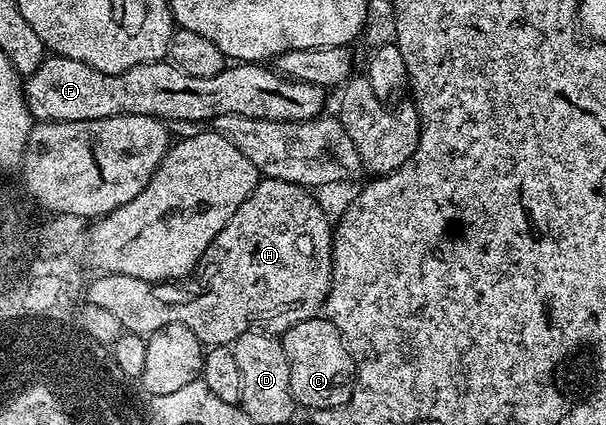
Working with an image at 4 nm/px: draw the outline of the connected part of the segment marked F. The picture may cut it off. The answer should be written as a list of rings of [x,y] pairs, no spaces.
[[[51,54],[44,59],[42,66],[32,74],[32,76],[26,77],[25,80],[25,95],[28,99],[27,101],[27,109],[31,111],[32,117],[36,121],[42,122],[45,120],[96,120],[97,118],[109,118],[110,116],[158,116],[160,120],[164,122],[174,122],[176,120],[189,120],[192,122],[200,122],[199,120],[207,120],[207,122],[214,121],[216,116],[244,116],[245,118],[257,118],[258,120],[272,120],[273,122],[297,122],[298,120],[314,120],[322,115],[324,115],[325,108],[323,108],[323,103],[326,102],[327,96],[325,93],[324,85],[322,84],[310,84],[305,80],[294,80],[291,76],[281,76],[278,72],[275,71],[274,67],[268,66],[263,62],[235,62],[230,66],[225,67],[221,70],[221,74],[213,74],[213,78],[197,78],[193,74],[189,74],[184,70],[184,68],[180,68],[178,64],[174,62],[168,62],[166,59],[155,60],[151,64],[142,64],[141,66],[135,66],[130,68],[129,70],[122,72],[121,74],[101,74],[101,70],[93,70],[93,66],[85,66],[85,62],[77,62],[76,60],[70,60],[67,56],[60,56],[58,54]]]

